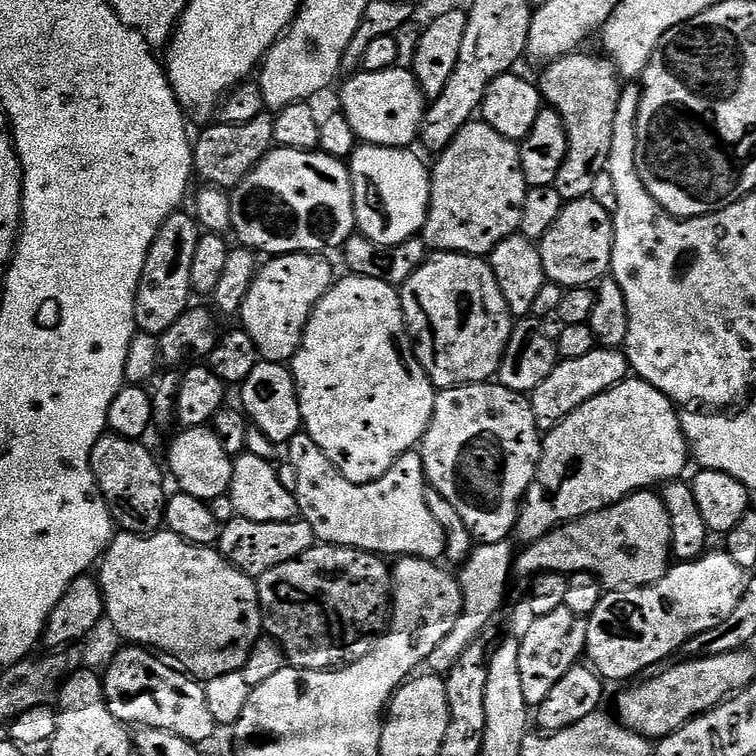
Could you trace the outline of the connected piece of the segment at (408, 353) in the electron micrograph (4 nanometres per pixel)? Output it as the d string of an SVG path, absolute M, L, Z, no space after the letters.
M351 274L345 275L345 277L345 280L337 279L330 291L316 304L316 308L308 320L308 325L304 327L304 337L300 339L300 347L296 349L296 354L290 361L290 367L292 377L296 380L296 389L300 399L300 409L304 419L303 431L307 432L310 438L314 438L314 442L322 450L322 454L326 454L326 458L330 458L333 466L346 478L350 478L352 484L369 484L382 478L382 474L386 474L386 470L390 470L390 466L399 456L413 451L423 441L426 430L430 426L430 418L434 414L437 389L426 374L426 370L420 365L419 358L416 357L414 345L404 323L404 311L399 291L391 284L378 282L378 278L366 278Z

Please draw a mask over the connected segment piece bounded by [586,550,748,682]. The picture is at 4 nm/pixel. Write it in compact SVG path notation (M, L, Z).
M710 550L697 560L671 565L666 575L645 588L605 591L602 602L598 602L597 608L586 618L586 656L591 667L605 681L611 682L631 681L663 665L663 660L674 652L679 653L690 638L730 618L747 591L747 581L746 570L738 566L726 550Z

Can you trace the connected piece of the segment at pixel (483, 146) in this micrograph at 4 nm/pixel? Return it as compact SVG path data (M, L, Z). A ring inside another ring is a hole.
M470 122L466 126L462 126L462 130L458 130L458 134L450 142L450 146L446 146L444 152L439 153L435 157L436 165L431 165L432 174L432 201L428 207L428 220L424 224L422 239L429 249L436 252L461 252L464 256L478 256L481 258L491 254L497 246L506 238L517 235L522 222L522 206L526 202L526 194L529 186L526 178L522 174L522 162L520 161L520 150L515 140L507 140L502 138L502 134L498 134L498 130L494 130L490 125L483 122Z

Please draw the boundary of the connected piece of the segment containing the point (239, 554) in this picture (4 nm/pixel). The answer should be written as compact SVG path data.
M235 516L220 529L218 551L232 565L247 576L259 578L266 570L274 570L274 566L282 566L282 562L290 562L306 550L316 547L318 541L314 530L310 530L310 522L302 518L286 522L254 522L241 516Z

